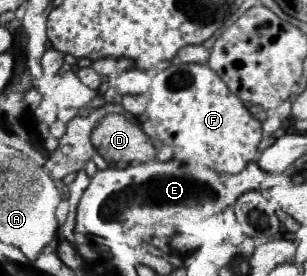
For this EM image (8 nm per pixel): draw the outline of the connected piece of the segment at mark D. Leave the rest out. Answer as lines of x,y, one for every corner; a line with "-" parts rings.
106,115
92,131
92,145
108,163
132,163
156,159
156,147
142,131
124,115

